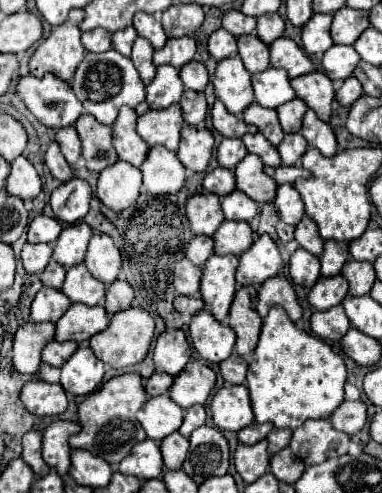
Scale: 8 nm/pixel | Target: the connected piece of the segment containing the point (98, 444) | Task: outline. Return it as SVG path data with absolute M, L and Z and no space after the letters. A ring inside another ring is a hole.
M124 373L118 377L108 379L98 391L90 393L80 405L78 405L78 423L80 423L80 433L70 437L70 447L86 449L94 455L102 455L112 467L116 467L136 443L146 439L144 429L136 421L134 413L144 405L148 399L144 387L142 387L142 377L138 373Z

